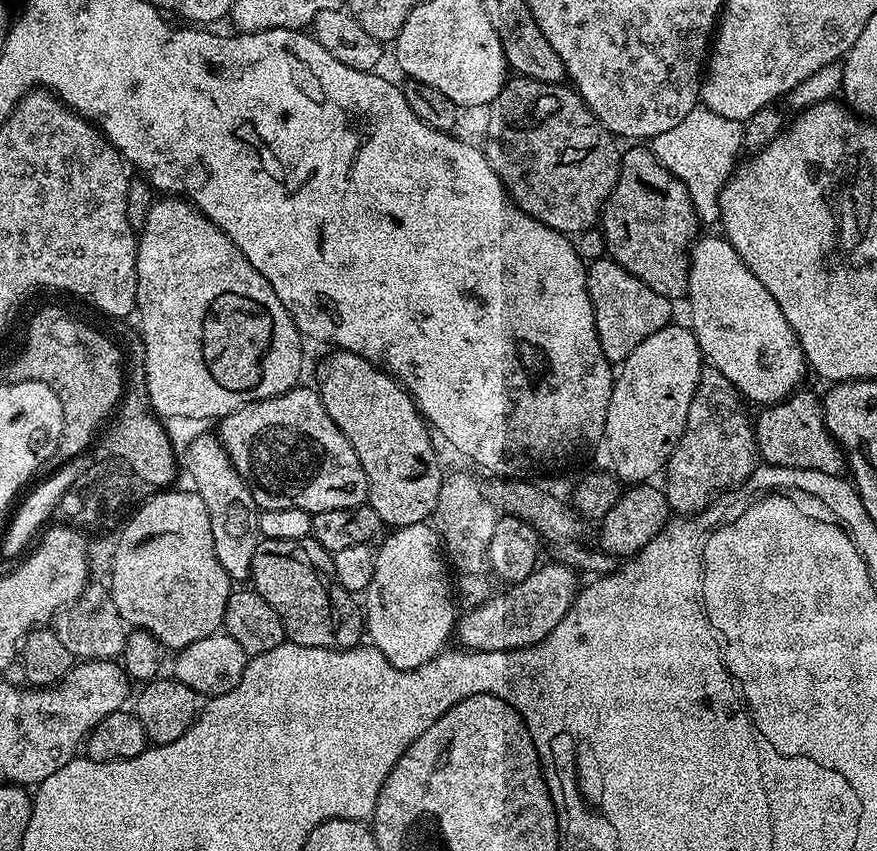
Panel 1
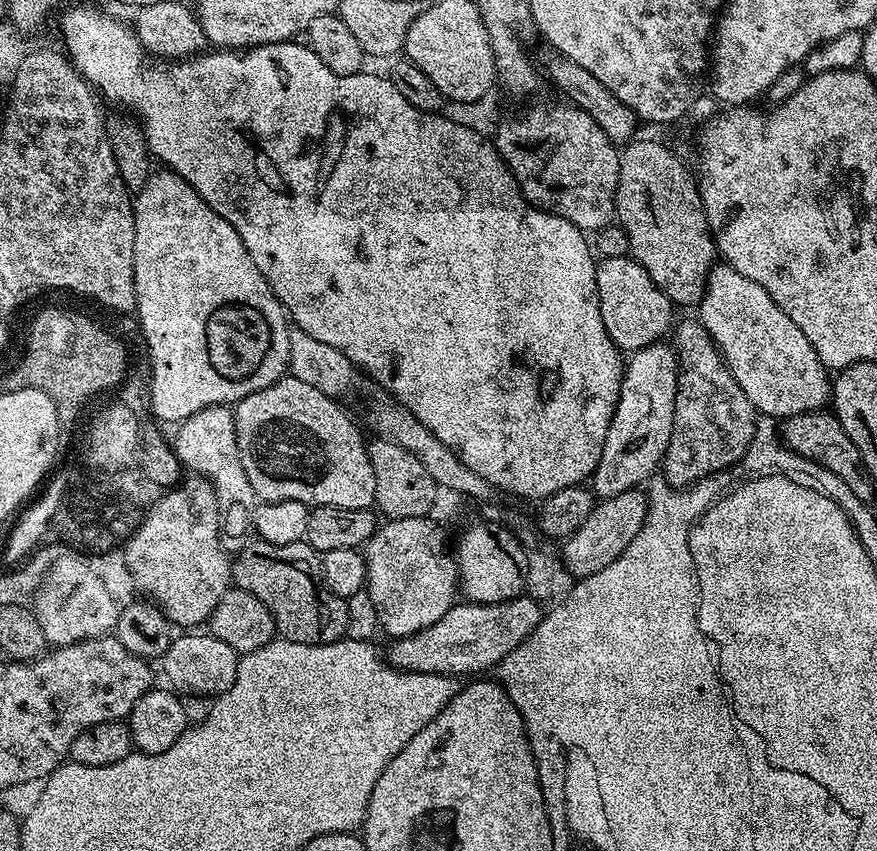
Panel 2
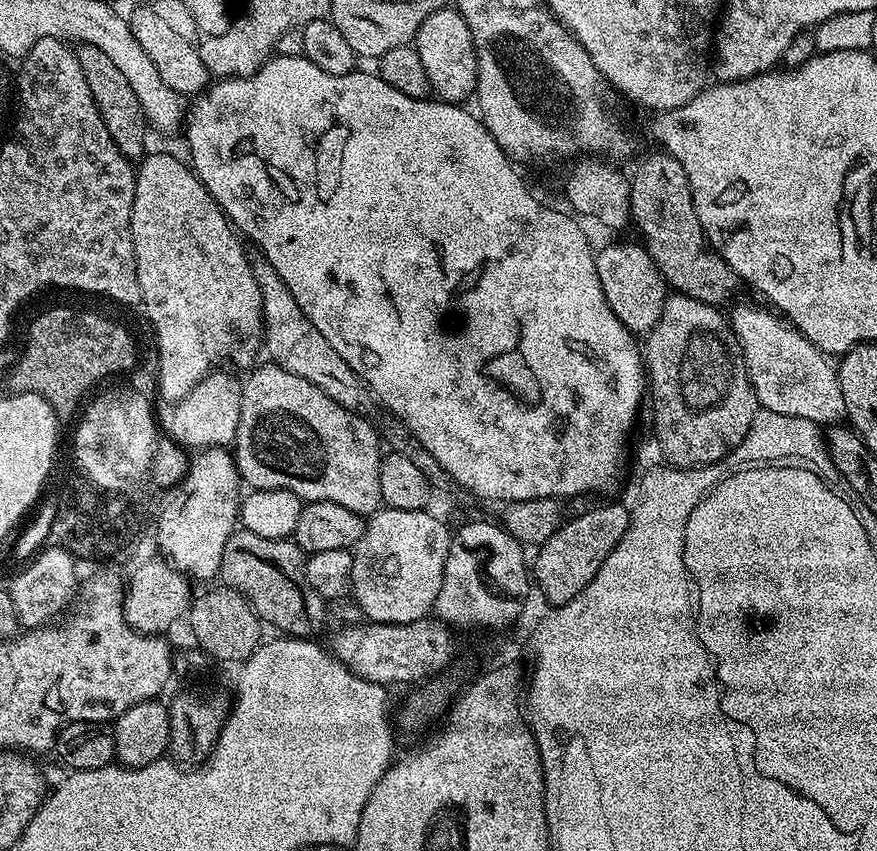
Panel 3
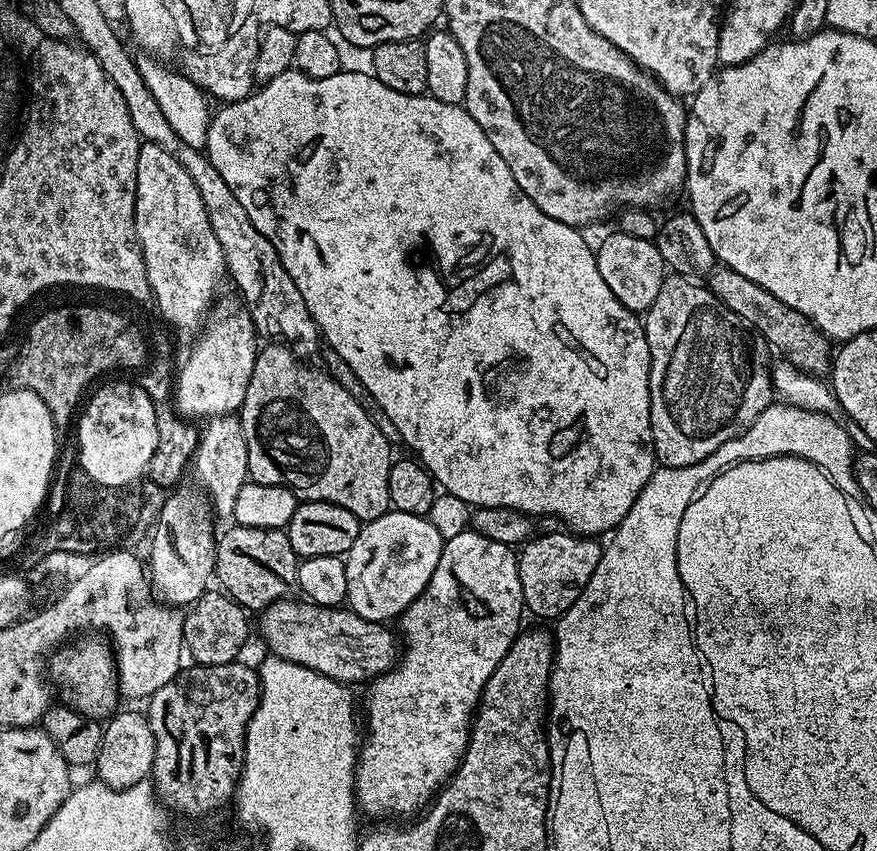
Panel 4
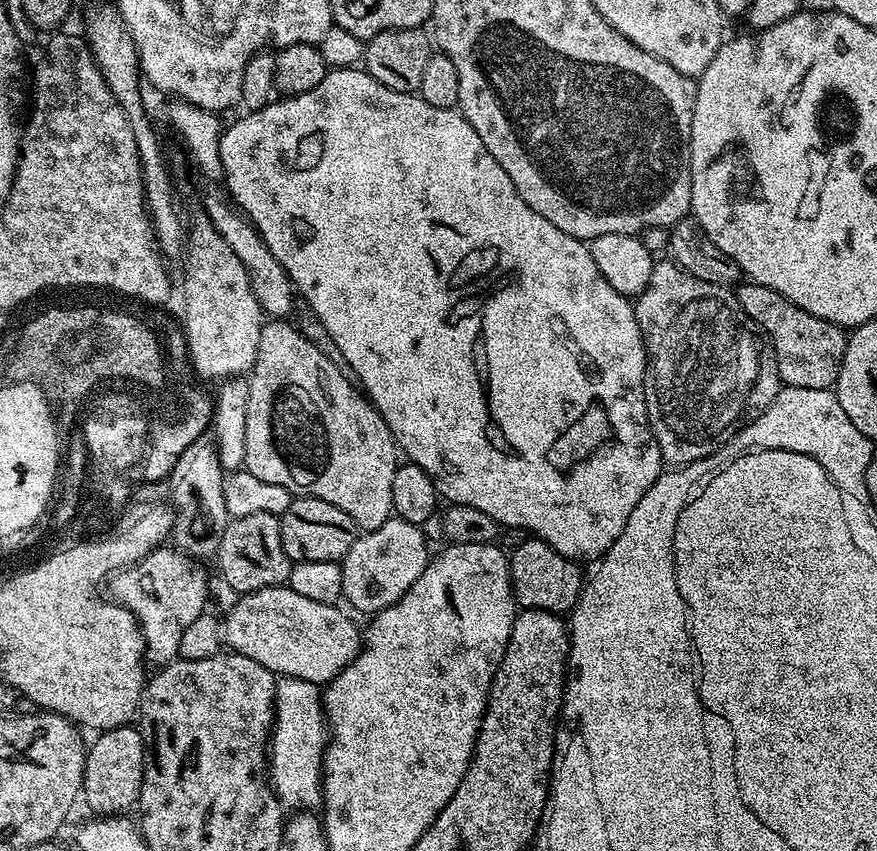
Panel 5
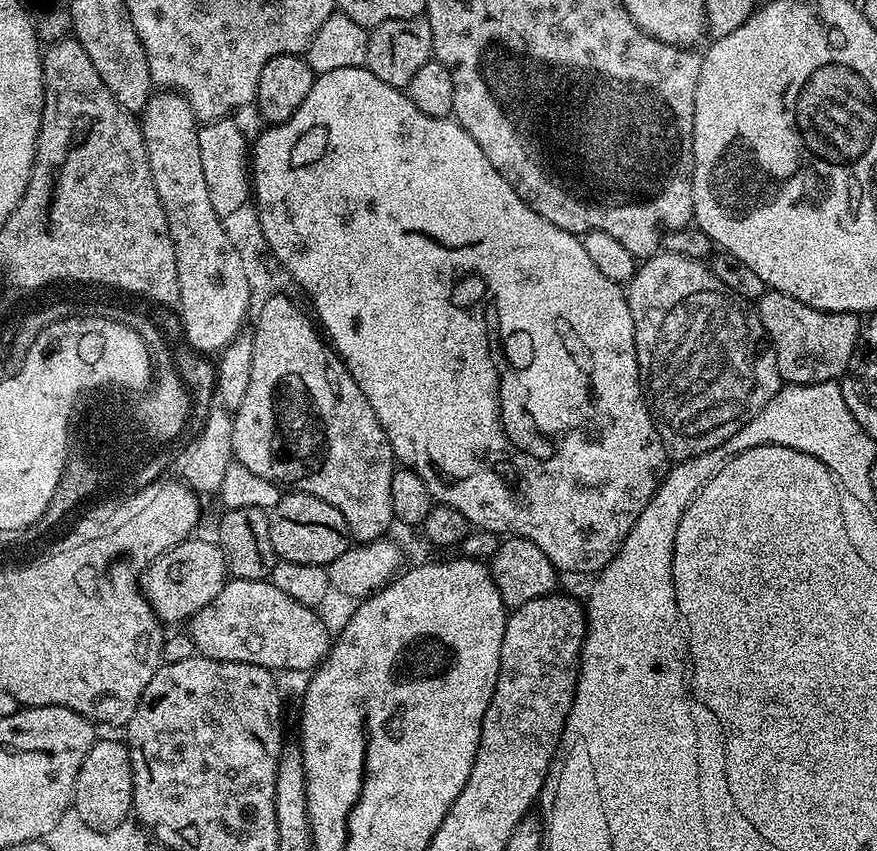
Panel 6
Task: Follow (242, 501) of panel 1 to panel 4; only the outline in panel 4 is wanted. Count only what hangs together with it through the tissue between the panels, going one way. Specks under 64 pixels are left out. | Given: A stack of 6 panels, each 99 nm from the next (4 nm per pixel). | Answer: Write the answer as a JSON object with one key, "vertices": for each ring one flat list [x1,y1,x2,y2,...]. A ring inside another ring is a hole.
{"vertices":[[236,304,217,307,207,317,202,331,195,337,196,345,184,369,181,372,179,369,175,377,174,407,185,418,231,416,239,413,246,398,246,386,250,382,258,351,258,333,247,308]]}

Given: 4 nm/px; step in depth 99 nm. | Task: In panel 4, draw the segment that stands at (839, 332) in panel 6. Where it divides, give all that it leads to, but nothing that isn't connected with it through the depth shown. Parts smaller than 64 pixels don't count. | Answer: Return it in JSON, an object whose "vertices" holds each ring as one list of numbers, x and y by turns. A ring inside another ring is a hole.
{"vertices":[[717,266,708,273,706,286,721,300,745,325,757,328,778,351,785,361,798,370,808,372,812,376,823,377,831,369,834,359,834,348,827,336,810,318,798,314,794,306,786,306,782,298,774,298,770,290,750,282,750,278,742,278,738,270]]}

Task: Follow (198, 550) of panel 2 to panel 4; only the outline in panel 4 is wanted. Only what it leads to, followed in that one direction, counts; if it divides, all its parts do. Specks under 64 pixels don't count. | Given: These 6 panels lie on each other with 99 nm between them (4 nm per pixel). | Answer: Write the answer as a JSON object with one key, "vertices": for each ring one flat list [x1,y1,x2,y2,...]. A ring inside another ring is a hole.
{"vertices":[[239,415,214,416,200,432,200,445,194,457,194,472,200,479,199,487,206,493,215,515,231,517,234,501,238,498,238,490,249,483,248,451,246,450,246,434,240,425]]}

